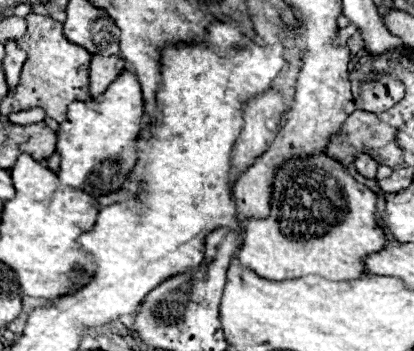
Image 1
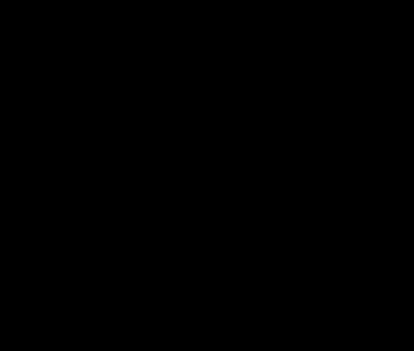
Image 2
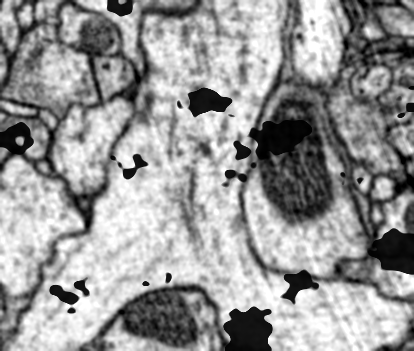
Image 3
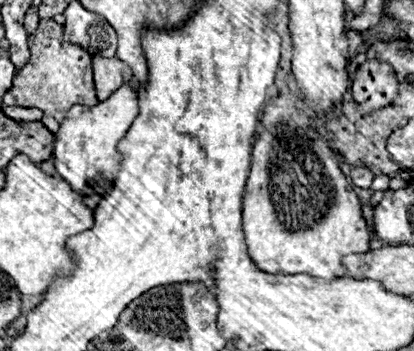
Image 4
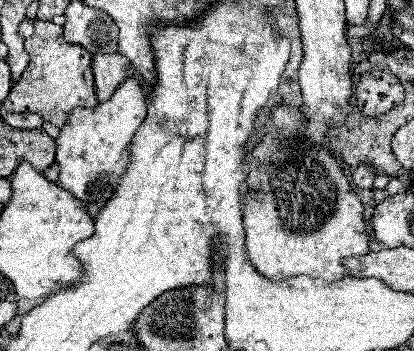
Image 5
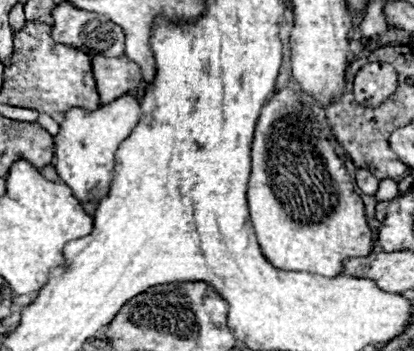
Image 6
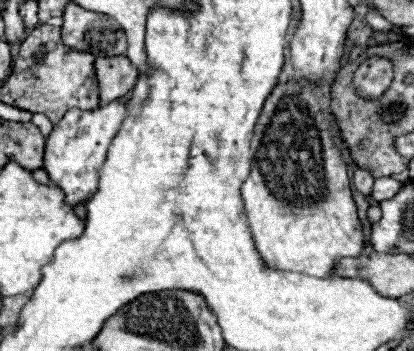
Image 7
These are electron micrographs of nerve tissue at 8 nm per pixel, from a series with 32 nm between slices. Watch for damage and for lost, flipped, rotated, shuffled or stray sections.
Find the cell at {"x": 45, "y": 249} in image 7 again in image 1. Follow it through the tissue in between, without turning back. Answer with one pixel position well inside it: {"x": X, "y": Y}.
{"x": 37, "y": 233}

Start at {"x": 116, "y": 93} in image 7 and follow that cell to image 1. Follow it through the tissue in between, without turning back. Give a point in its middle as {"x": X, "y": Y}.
{"x": 104, "y": 70}

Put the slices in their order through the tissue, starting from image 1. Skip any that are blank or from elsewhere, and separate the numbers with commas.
1, 5, 4, 6, 3, 7

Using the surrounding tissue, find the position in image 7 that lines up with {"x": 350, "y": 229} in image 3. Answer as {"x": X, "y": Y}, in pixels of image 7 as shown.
{"x": 349, "y": 225}

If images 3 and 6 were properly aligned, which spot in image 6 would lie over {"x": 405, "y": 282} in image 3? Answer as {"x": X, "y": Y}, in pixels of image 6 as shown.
{"x": 398, "y": 278}

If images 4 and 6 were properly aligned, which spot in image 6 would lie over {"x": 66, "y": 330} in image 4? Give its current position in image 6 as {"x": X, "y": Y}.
{"x": 62, "y": 327}

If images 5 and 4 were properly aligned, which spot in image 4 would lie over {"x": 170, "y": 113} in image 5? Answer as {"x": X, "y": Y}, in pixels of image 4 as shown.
{"x": 163, "y": 111}

